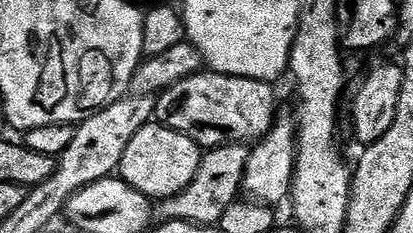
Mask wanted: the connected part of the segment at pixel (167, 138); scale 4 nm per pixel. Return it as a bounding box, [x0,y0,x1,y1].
[118,121,201,201]

